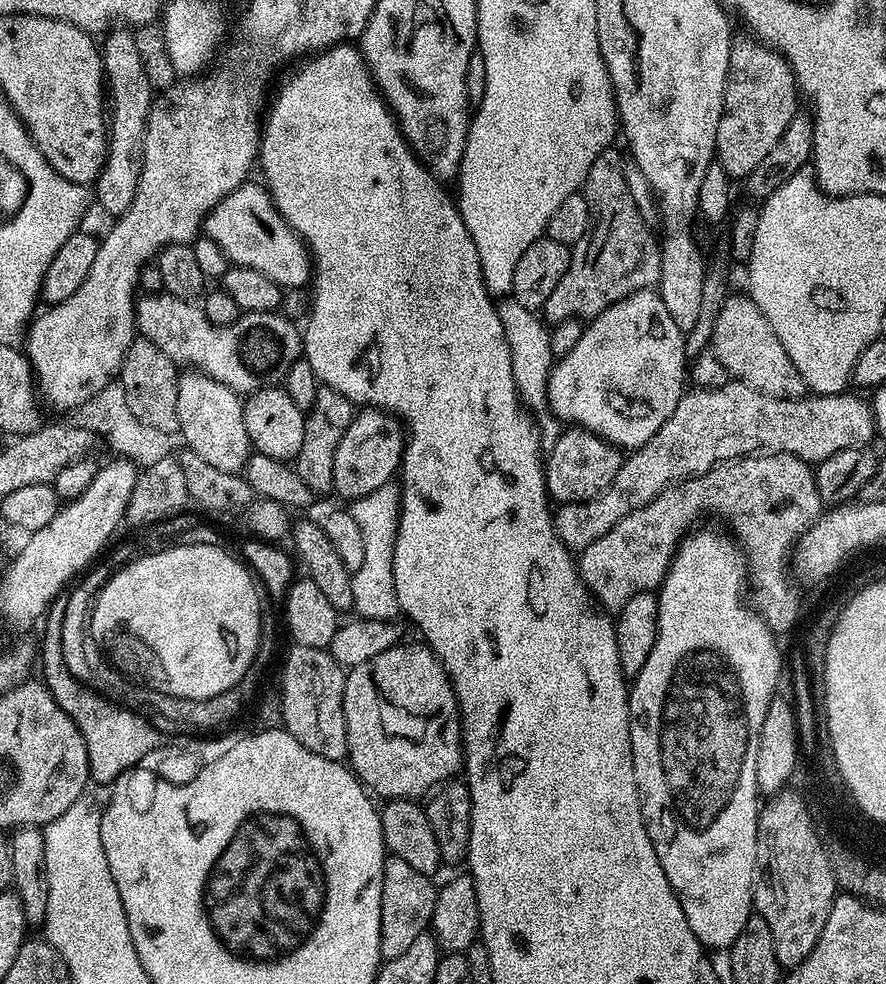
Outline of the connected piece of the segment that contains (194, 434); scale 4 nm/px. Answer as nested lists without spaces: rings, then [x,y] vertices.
[[[188,370],[179,375],[179,435],[184,435],[187,451],[198,454],[217,470],[243,473],[253,446],[248,441],[243,399],[239,393],[204,373]]]

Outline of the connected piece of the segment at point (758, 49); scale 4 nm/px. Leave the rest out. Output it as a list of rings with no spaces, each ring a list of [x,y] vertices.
[[[755,38],[747,39],[737,39],[732,45],[730,66],[726,74],[724,109],[722,118],[718,122],[718,134],[716,135],[715,159],[724,167],[730,178],[737,178],[736,176],[747,178],[755,167],[766,158],[766,154],[769,154],[770,150],[777,145],[778,140],[783,136],[783,131],[798,113],[798,107],[796,107],[798,89],[788,61],[779,52],[772,51],[767,44],[761,44]]]

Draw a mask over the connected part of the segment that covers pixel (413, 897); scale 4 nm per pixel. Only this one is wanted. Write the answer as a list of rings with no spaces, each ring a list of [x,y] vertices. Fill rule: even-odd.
[[[389,855],[382,874],[382,918],[380,919],[381,961],[398,958],[414,943],[418,934],[429,931],[434,914],[437,885],[433,877],[418,874],[402,858]]]

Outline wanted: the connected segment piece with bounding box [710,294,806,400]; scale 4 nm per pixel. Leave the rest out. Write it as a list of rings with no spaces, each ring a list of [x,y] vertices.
[[[729,295],[714,322],[714,330],[710,351],[726,366],[729,377],[733,381],[750,386],[767,396],[783,400],[799,400],[806,389],[802,382],[802,374],[794,370],[794,362],[782,350],[782,342],[778,342],[778,334],[766,322],[762,310],[747,295]]]

